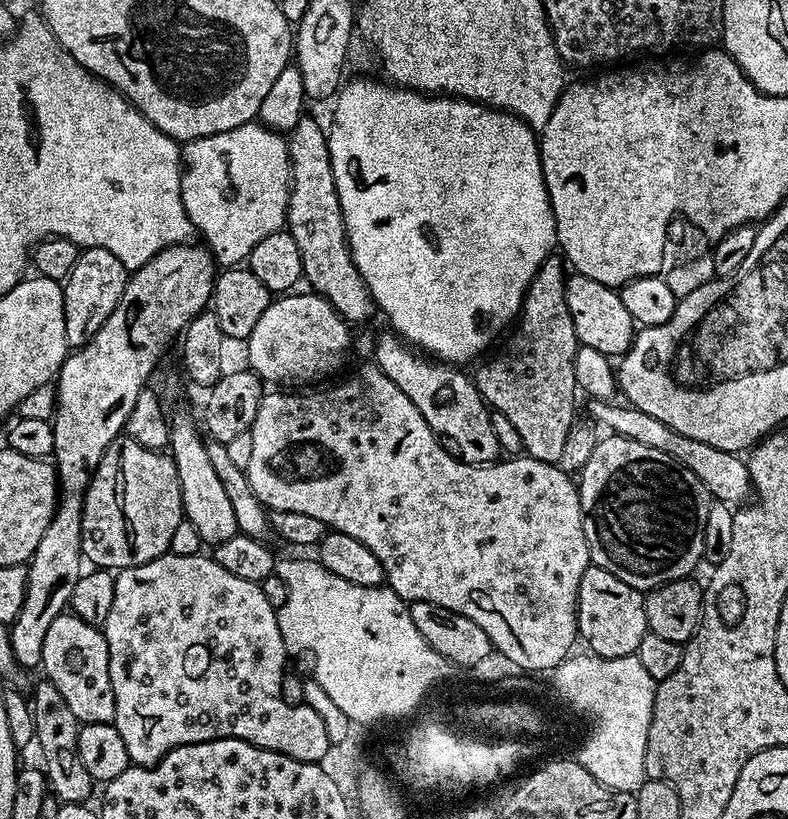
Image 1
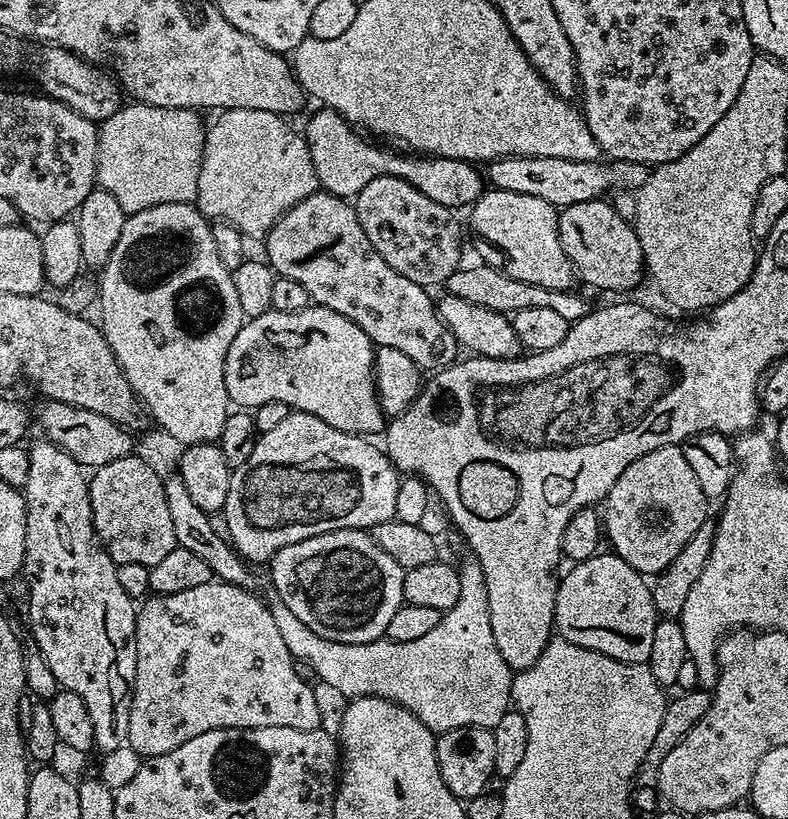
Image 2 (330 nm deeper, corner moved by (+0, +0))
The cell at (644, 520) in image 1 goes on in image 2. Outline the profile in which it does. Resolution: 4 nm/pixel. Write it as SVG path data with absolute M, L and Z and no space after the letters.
M667 444L658 450L650 450L650 454L642 454L610 486L608 497L602 501L602 528L606 533L606 540L610 543L611 551L622 557L634 570L642 574L655 574L666 570L674 558L678 558L678 550L694 538L694 530L702 526L702 522L709 519L709 501L702 494L702 486L698 486L698 478L694 478L694 470L686 463L683 447Z

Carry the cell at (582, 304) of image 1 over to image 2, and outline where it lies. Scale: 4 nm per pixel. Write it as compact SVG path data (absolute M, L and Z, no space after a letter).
M492 188L472 203L467 216L473 234L480 239L476 248L484 255L481 257L510 274L510 278L559 292L569 291L575 285L572 283L577 283L576 270L566 258L558 234L560 214L550 202L530 194L514 194L514 190Z

